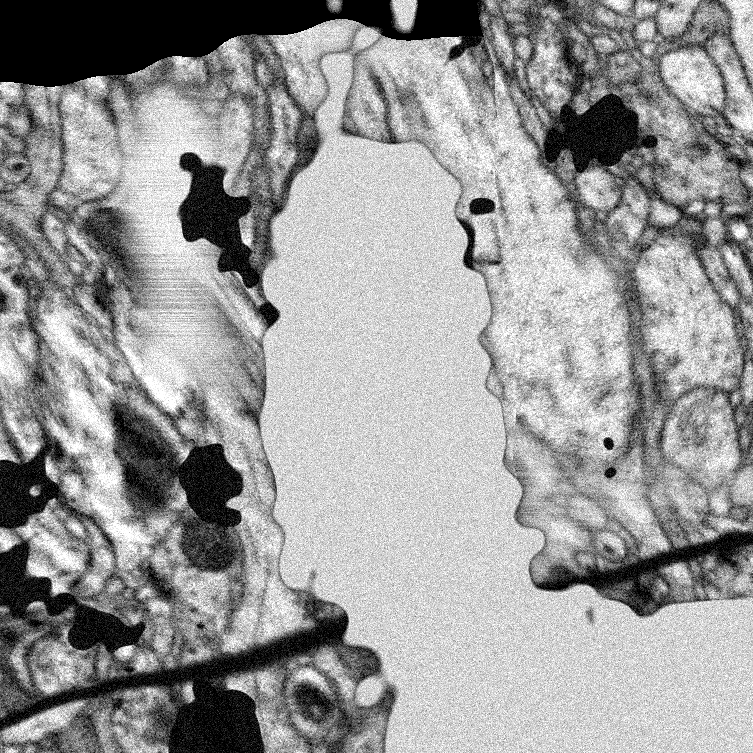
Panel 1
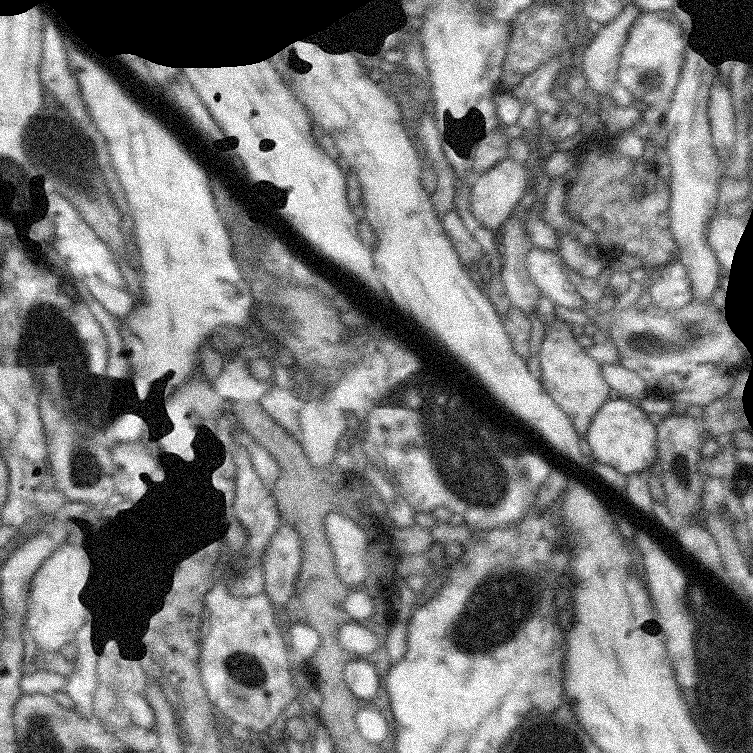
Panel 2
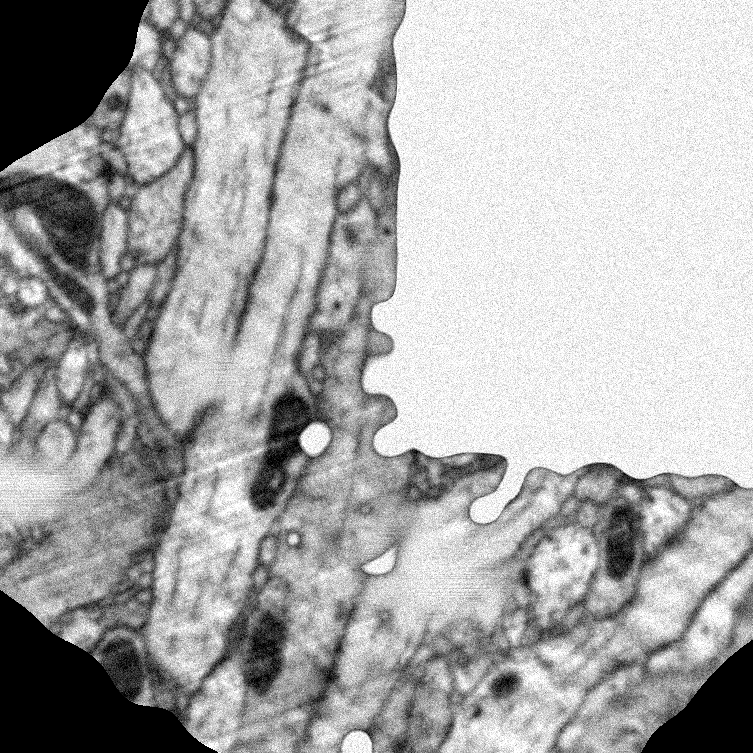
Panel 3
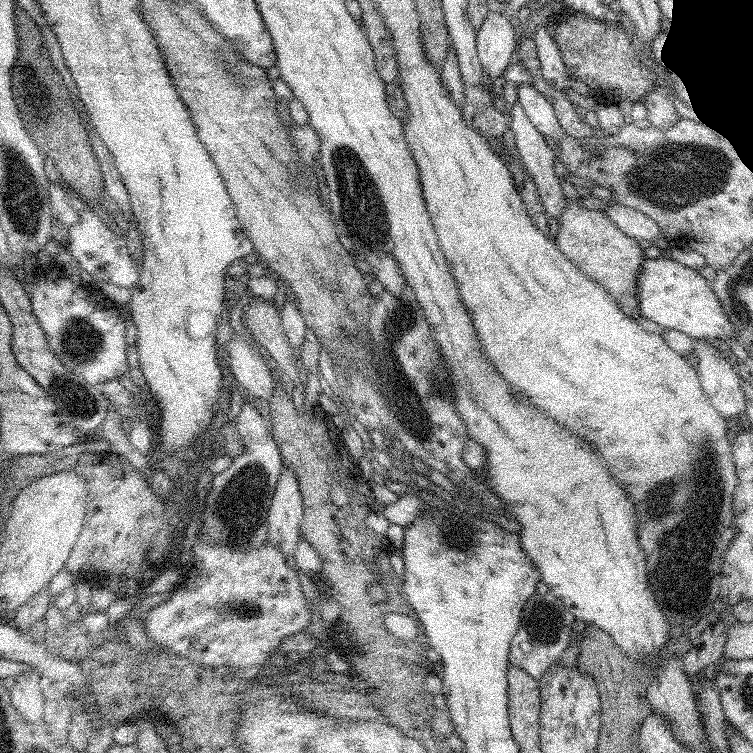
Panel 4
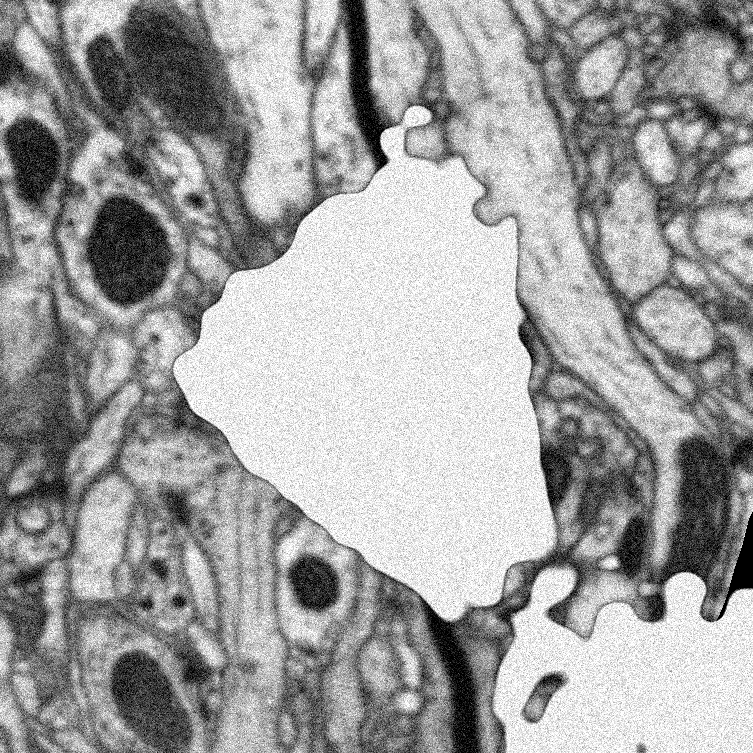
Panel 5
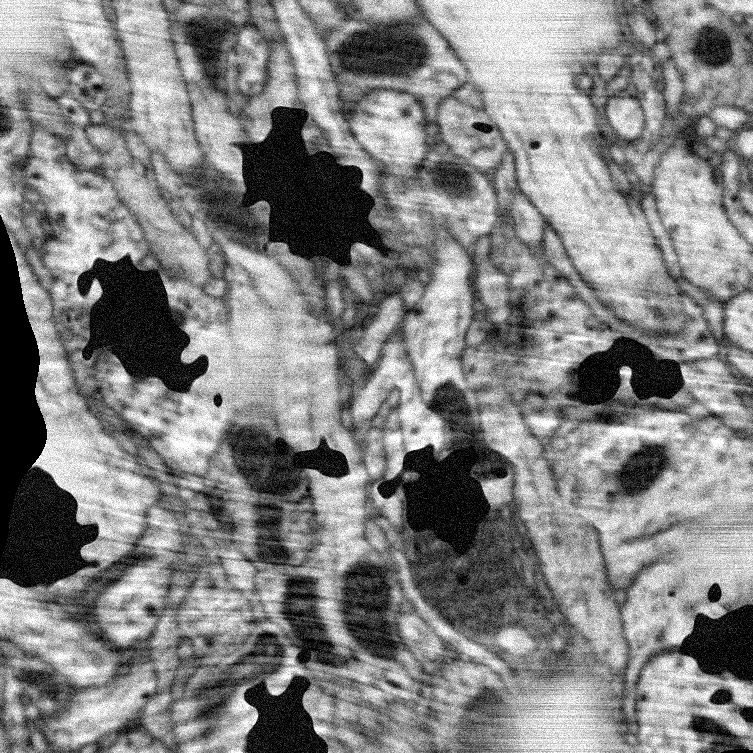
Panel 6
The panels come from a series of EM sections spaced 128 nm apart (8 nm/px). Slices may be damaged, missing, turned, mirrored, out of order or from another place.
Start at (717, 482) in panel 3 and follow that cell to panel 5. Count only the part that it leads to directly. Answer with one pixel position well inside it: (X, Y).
(109, 505)

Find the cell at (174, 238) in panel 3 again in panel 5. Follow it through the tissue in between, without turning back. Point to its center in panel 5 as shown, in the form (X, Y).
(637, 260)

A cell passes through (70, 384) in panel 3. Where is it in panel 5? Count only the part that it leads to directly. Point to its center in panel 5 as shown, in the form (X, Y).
(651, 148)

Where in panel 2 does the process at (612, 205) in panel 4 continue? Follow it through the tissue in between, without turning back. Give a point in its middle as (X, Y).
(626, 382)

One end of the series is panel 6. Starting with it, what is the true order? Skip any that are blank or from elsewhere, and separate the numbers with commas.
6, 1, 5, 2, 4, 3

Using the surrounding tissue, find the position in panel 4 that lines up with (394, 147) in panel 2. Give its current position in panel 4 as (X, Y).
(408, 15)

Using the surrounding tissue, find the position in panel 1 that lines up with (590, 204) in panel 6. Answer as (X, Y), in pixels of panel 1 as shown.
(537, 278)

